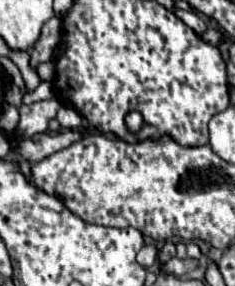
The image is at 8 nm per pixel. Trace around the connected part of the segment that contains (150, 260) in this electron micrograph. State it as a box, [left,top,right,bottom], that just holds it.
[136,245,158,267]

